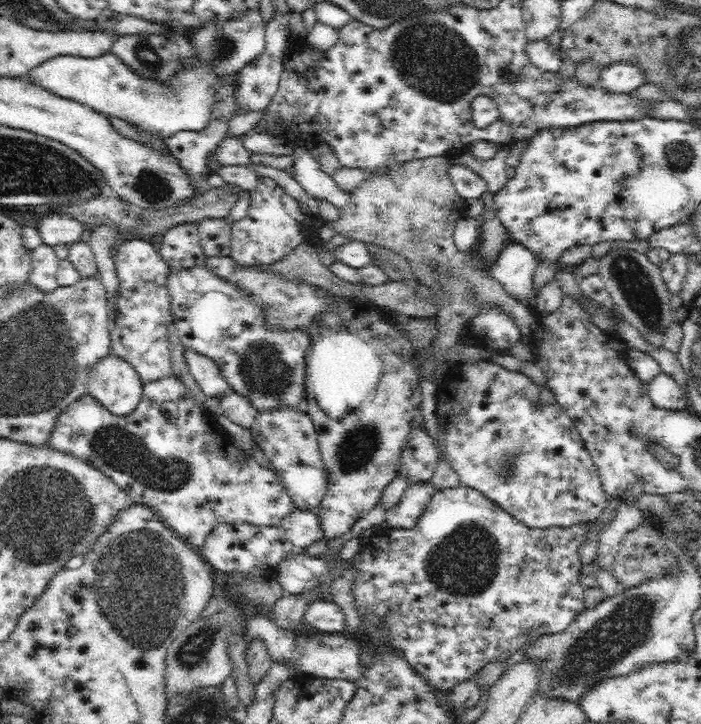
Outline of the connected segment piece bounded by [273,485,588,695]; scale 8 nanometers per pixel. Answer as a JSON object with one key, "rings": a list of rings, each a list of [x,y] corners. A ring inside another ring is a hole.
{"rings":[[[465,485],[438,489],[430,499],[428,506],[418,519],[416,526],[409,529],[392,528],[377,528],[375,533],[372,533],[367,539],[363,539],[361,549],[353,559],[344,561],[337,570],[330,571],[330,561],[310,555],[308,551],[293,551],[276,566],[276,571],[273,573],[275,580],[281,584],[281,588],[285,594],[302,594],[302,592],[313,592],[311,594],[311,602],[316,600],[331,600],[330,586],[332,581],[342,574],[353,564],[358,572],[352,587],[354,595],[354,606],[359,615],[372,613],[376,617],[376,621],[388,631],[394,649],[400,652],[400,655],[410,663],[416,672],[419,672],[432,688],[437,690],[441,695],[450,692],[456,685],[474,678],[477,672],[495,661],[506,661],[514,655],[525,642],[528,642],[528,635],[538,628],[542,628],[544,635],[554,635],[569,628],[571,623],[582,613],[585,612],[584,607],[584,590],[585,586],[579,581],[581,571],[580,554],[578,548],[584,543],[588,532],[588,523],[576,523],[574,529],[564,530],[561,527],[553,526],[550,528],[530,528],[523,522],[518,522],[509,512],[506,512],[502,507],[499,507],[493,500],[484,496],[473,488]]]}

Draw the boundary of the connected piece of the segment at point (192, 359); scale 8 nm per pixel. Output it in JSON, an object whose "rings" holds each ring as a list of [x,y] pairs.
{"rings":[[[185,349],[184,356],[190,374],[206,397],[222,397],[230,392],[226,378],[212,359],[192,349]]]}

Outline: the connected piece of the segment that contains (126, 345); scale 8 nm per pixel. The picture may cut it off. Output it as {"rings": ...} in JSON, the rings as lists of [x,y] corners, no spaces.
{"rings":[[[145,238],[124,241],[117,246],[114,260],[118,266],[119,285],[114,304],[116,324],[110,330],[111,353],[128,361],[144,385],[174,375],[168,347],[168,324],[173,322],[171,296],[167,287],[169,265],[159,250]]]}

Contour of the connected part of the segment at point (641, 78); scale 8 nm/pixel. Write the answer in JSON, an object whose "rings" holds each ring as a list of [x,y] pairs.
{"rings":[[[620,60],[602,68],[600,78],[600,85],[616,94],[633,92],[645,82],[645,74],[639,64],[632,64],[630,60]]]}

